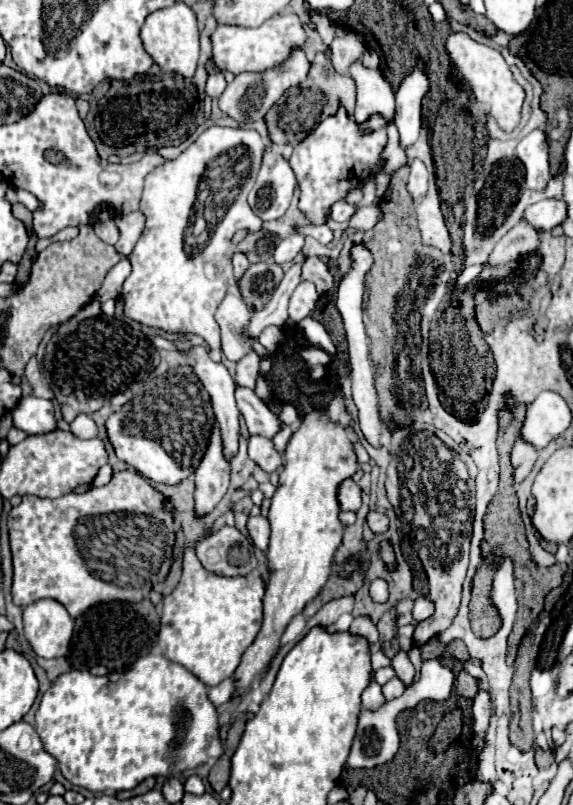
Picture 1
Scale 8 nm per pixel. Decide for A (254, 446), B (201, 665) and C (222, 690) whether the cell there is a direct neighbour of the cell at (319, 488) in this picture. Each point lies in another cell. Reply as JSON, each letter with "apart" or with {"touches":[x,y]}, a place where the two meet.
{"A":{"touches":[284,462]},"B":{"touches":[257,632]},"C":{"touches":[235,685]}}

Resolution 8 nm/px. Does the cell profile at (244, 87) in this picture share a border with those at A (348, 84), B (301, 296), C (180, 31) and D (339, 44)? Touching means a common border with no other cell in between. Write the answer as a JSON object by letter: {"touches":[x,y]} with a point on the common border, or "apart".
{"A":{"touches":[288,89]},"B":"apart","C":"apart","D":"apart"}

